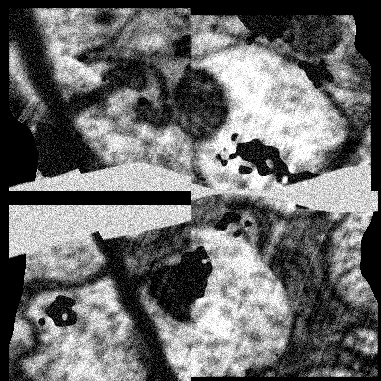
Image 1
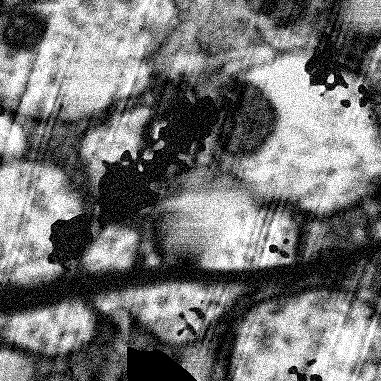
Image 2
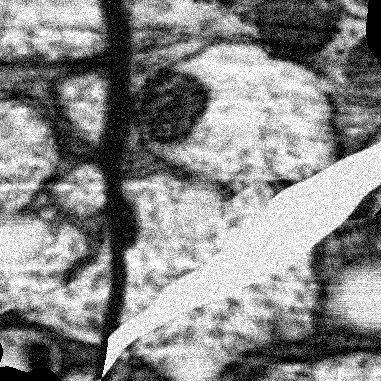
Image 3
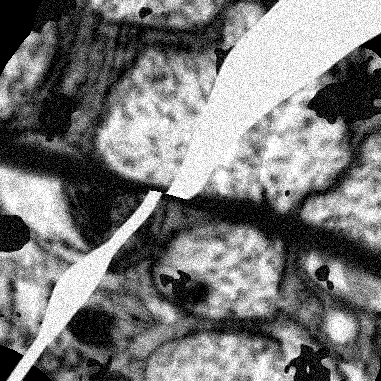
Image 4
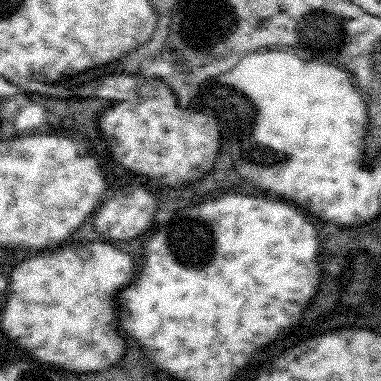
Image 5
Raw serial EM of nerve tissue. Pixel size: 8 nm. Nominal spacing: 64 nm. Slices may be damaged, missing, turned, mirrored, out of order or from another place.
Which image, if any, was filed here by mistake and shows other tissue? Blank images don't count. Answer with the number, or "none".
none

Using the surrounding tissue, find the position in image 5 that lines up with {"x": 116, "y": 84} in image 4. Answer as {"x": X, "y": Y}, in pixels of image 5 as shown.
{"x": 317, "y": 282}

